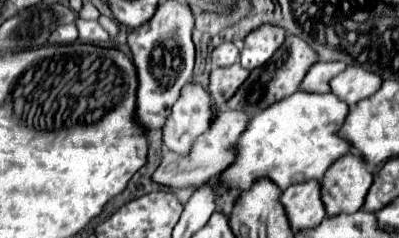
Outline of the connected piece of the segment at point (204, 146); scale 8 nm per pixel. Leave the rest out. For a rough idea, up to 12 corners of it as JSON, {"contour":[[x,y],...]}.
{"contour":[[221,107],[187,157],[165,151],[151,181],[201,187],[233,161],[249,117]]}

